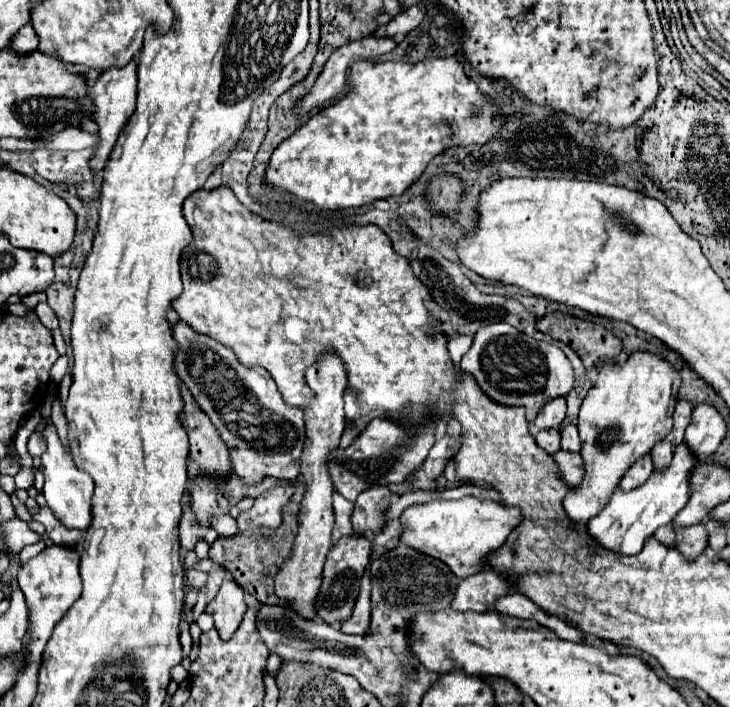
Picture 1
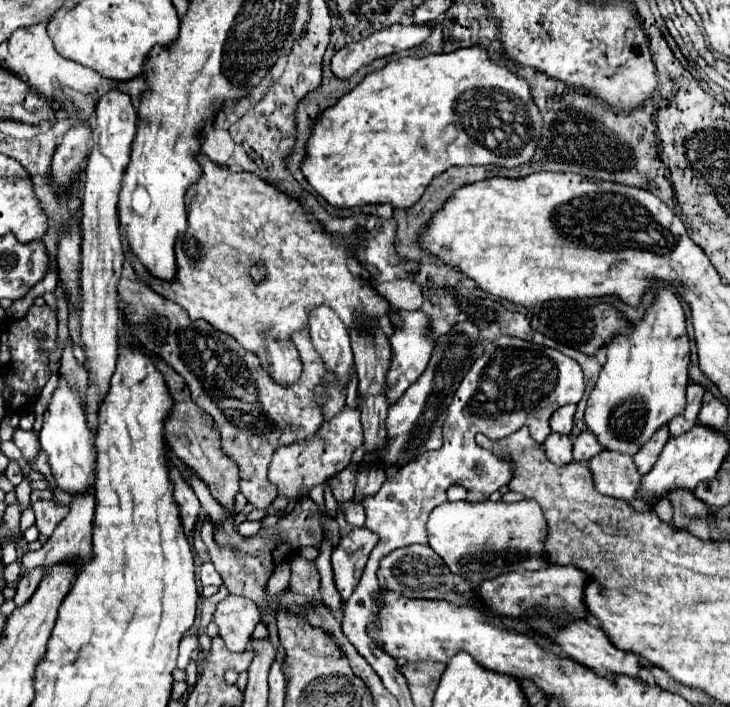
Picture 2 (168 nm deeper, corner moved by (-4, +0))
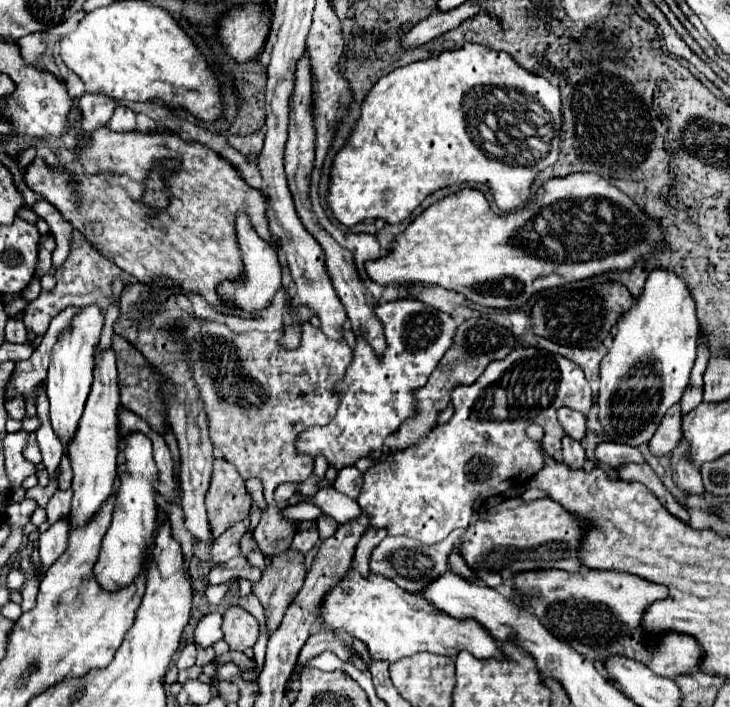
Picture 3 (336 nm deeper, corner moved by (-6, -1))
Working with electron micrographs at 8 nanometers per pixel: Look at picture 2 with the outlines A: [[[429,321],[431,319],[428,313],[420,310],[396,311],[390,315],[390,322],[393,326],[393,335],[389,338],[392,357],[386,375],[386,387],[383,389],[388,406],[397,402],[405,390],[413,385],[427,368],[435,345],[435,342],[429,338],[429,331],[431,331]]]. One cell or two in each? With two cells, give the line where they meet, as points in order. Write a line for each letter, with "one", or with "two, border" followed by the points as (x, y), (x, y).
A: one

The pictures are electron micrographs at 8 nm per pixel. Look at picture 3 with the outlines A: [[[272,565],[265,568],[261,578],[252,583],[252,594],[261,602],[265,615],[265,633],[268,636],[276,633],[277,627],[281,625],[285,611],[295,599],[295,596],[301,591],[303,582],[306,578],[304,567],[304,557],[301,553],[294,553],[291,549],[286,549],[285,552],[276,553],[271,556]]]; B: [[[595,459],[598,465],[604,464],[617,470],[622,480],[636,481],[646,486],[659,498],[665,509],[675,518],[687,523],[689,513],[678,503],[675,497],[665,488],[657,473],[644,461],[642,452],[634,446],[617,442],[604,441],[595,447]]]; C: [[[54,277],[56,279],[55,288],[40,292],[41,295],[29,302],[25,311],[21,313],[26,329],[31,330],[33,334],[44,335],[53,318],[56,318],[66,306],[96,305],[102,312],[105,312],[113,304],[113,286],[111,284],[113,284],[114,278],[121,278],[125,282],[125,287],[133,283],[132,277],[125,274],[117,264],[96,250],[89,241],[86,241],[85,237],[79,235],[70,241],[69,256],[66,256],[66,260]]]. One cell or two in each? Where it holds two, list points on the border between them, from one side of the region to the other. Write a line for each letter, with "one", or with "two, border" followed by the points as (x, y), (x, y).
A: one
B: two, border (643, 461), (625, 462), (615, 468)
C: one

